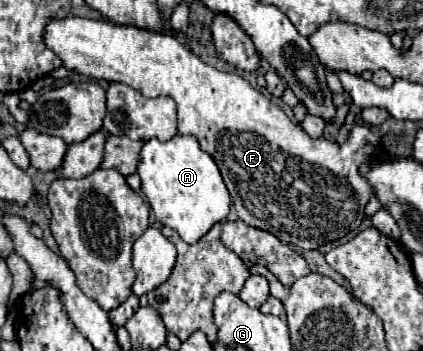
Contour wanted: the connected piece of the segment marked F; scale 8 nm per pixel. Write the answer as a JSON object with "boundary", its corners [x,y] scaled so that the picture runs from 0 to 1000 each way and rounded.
{"boundary":[[[156,48],[109,71],[104,117],[161,197],[180,197],[222,225],[298,236],[340,276],[407,276],[421,299],[421,379],[463,390],[473,425],[511,459],[563,618],[591,647],[648,664],[662,687],[709,709],[752,709],[851,647],[861,584],[884,550],[846,493],[846,476],[856,459],[908,447],[908,425],[870,356],[837,362],[813,413],[771,402],[766,390],[738,396],[709,368],[709,356],[690,350],[652,293],[591,248],[567,214],[515,202],[473,174],[402,94],[331,83],[317,71],[274,71],[265,60]]]}

